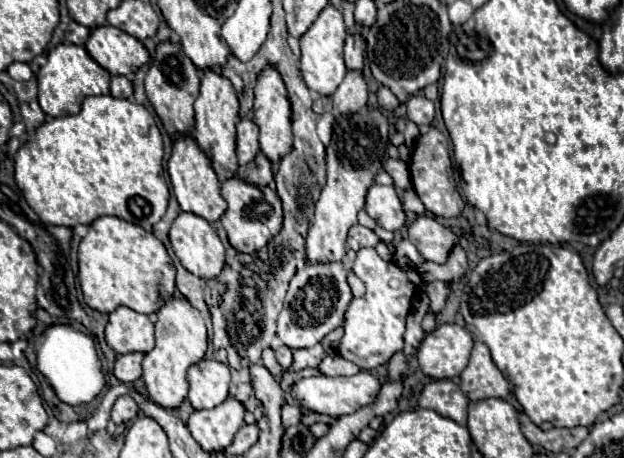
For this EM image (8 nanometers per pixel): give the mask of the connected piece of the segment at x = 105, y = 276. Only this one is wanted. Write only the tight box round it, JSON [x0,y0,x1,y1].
[78,217,176,315]

